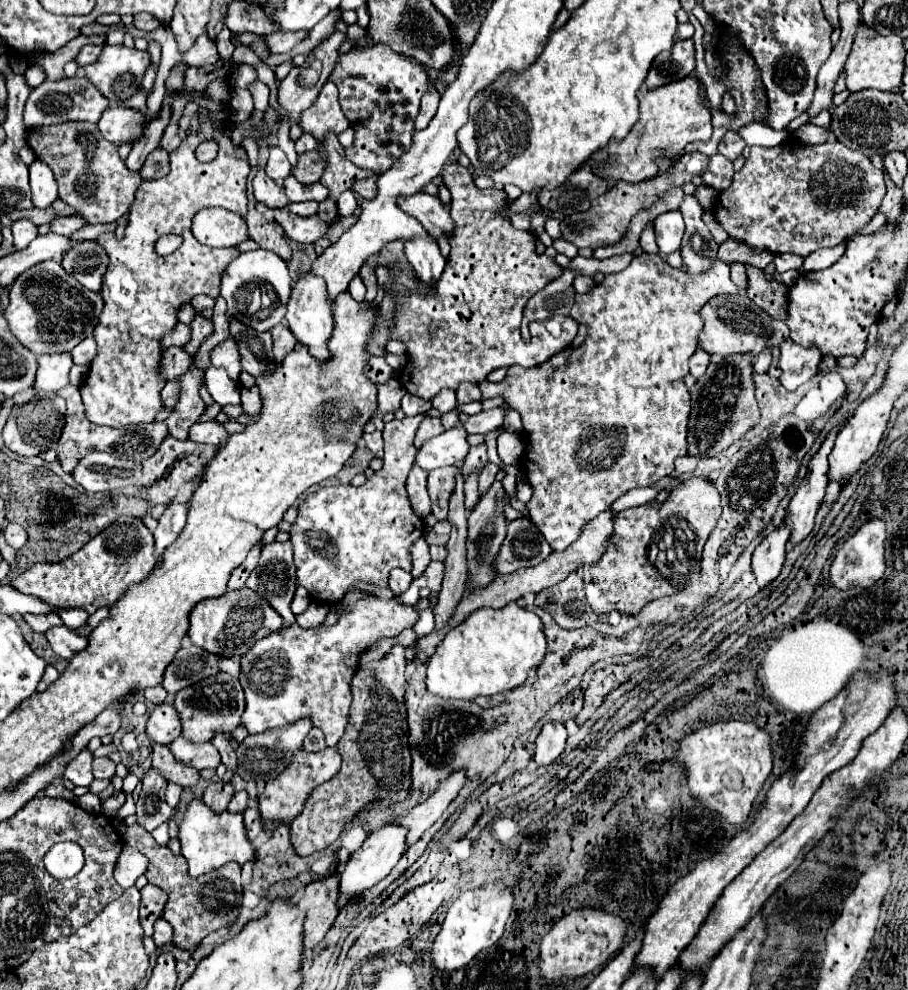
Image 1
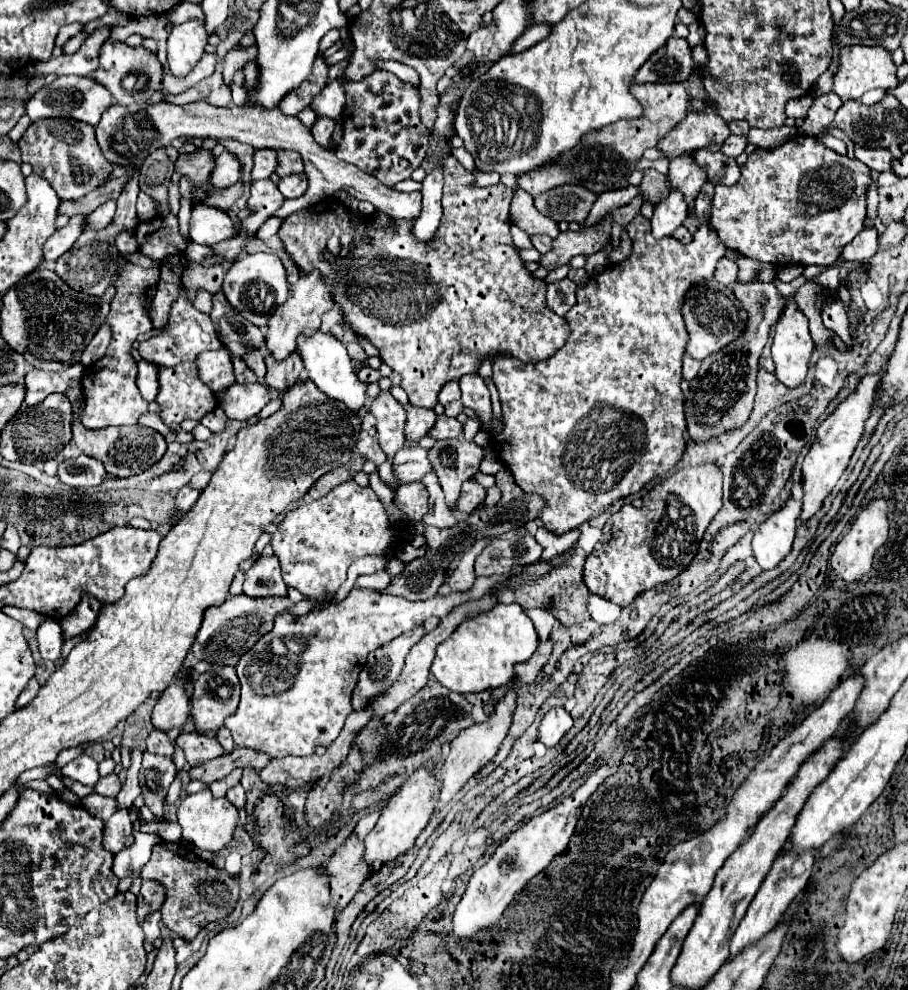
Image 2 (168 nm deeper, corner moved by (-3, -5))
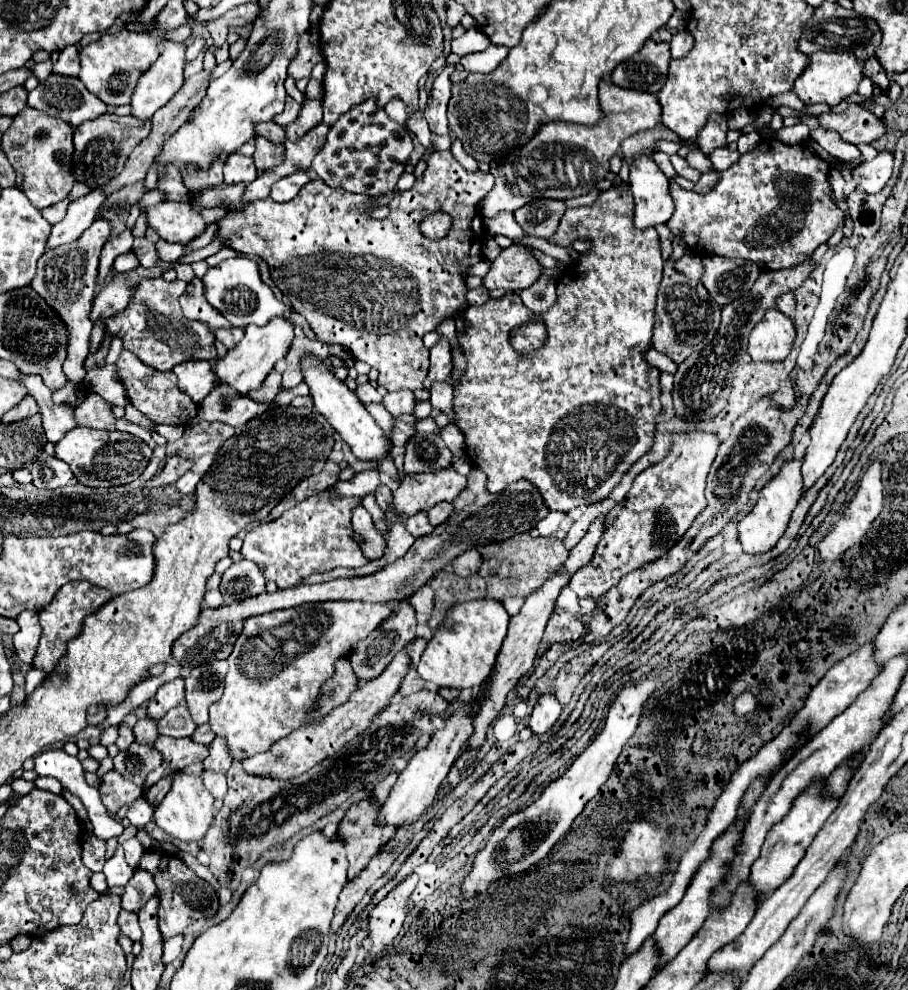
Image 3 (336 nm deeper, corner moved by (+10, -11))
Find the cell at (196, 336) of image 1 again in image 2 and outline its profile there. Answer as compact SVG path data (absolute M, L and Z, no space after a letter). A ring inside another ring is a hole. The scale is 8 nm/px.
M182 288L182 296L172 306L170 322L164 328L164 334L158 336L158 338L150 338L150 340L142 342L138 352L148 362L154 362L154 364L160 364L160 366L176 366L176 364L182 364L182 362L194 362L200 352L218 350L218 348L222 348L222 342L218 340L218 334L216 334L216 328L214 328L210 316L196 310L192 304L188 304L184 288Z

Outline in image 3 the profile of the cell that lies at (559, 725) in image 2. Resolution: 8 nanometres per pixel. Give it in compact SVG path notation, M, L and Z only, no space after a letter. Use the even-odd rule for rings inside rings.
M547 692L547 694L539 696L539 700L531 712L531 718L529 718L529 728L533 730L533 734L545 734L555 724L559 714L561 714L561 704L559 704L557 696Z

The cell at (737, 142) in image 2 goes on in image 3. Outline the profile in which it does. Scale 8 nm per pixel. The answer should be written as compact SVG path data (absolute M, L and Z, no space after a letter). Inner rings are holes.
M709 114L707 124L697 132L695 142L705 154L711 154L717 146L725 146L727 118L723 114Z

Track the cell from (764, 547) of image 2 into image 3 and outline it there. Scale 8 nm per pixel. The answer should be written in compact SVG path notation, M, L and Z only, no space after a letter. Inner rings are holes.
M789 458L783 462L781 470L777 476L773 476L757 494L757 504L753 506L751 512L747 512L743 516L743 520L739 520L739 540L743 544L743 550L747 554L761 554L771 550L777 540L783 536L789 516L793 512L793 508L797 506L801 494L803 494L803 476L801 476L801 462L803 458L795 460Z

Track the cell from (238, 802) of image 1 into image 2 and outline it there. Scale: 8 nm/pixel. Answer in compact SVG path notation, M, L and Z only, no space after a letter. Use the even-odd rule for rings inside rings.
M238 784L234 786L234 790L230 790L230 794L226 794L226 798L236 806L236 808L244 808L246 806L246 794L244 788Z

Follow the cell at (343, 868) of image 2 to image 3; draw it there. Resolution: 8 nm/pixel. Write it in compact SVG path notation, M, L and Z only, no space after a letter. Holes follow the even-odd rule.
M373 796L349 806L339 824L339 836L347 842L349 880L355 878L383 846L385 822L379 820L381 806L373 804Z

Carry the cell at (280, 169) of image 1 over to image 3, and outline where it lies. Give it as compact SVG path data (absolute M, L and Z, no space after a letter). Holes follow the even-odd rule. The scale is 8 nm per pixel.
M237 152L225 160L223 174L225 174L225 184L237 184L237 182L249 184L249 182L253 182L257 178L253 158L241 156Z

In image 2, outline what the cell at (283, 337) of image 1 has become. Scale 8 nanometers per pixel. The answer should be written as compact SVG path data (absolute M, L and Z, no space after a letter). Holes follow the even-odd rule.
M298 352L290 354L286 360L274 360L272 354L266 354L266 366L268 366L266 382L276 390L284 390L304 370L304 364Z

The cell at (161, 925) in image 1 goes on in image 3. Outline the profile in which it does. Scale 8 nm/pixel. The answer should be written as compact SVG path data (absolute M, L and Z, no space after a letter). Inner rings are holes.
M121 910L121 912L119 912L119 918L117 918L117 924L119 924L121 934L129 936L133 942L141 940L141 928L139 928L139 924L137 924L137 914L127 912L127 910Z

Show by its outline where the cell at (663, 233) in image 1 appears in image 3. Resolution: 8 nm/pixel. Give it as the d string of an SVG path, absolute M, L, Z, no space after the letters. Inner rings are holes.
M653 154L633 156L629 168L629 188L635 200L635 226L649 228L665 224L675 212L669 194L669 180L653 162Z

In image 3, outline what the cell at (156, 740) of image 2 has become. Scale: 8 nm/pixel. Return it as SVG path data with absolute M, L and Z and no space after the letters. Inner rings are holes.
M141 718L135 724L135 740L141 744L153 744L159 736L157 732L157 722L153 718Z

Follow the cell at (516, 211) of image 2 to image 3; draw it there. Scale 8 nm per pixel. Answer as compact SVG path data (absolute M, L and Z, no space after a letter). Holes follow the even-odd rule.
M619 184L619 186L611 186L609 190L601 192L601 196L595 200L595 204L591 206L581 206L581 208L571 208L569 212L563 214L561 222L556 232L548 238L550 244L569 247L575 240L583 239L591 242L591 248L587 252L583 252L575 262L569 264L569 268L565 270L563 276L559 276L557 280L557 300L555 304L543 312L543 314L535 314L531 312L519 298L519 294L515 292L507 292L503 298L499 300L487 300L481 306L471 306L463 312L463 322L465 322L465 332L457 332L457 340L459 346L467 358L467 370L465 374L459 378L459 382L453 384L453 420L451 424L455 424L461 434L465 436L465 450L469 460L473 460L475 466L479 466L485 474L487 474L487 490L495 492L495 490L505 490L511 482L517 482L521 478L527 478L529 482L537 484L541 496L545 496L545 502L551 510L561 510L561 512L569 512L575 506L581 504L595 504L603 498L609 496L609 492L621 482L621 476L637 462L639 456L643 456L647 450L651 450L653 446L653 436L655 436L655 424L657 424L657 416L661 414L661 388L659 388L659 370L653 368L645 358L643 352L647 348L651 348L649 340L653 334L653 322L655 322L655 296L657 296L657 288L661 284L661 276L663 276L663 258L661 258L661 248L659 248L659 236L655 228L645 228L639 230L633 224L633 196L629 192L627 184ZM533 318L541 318L545 328L547 328L547 338L543 342L543 346L539 350L533 352L517 352L511 346L511 330L525 326L527 322L531 322Z

